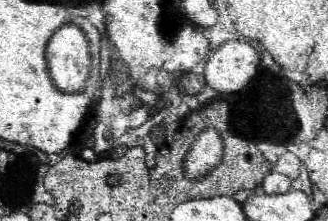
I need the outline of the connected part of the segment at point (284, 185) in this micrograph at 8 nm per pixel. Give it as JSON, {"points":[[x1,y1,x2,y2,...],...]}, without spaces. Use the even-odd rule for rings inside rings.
{"points":[[272,169,262,181,262,191,264,193,288,193,290,191,290,179]]}

